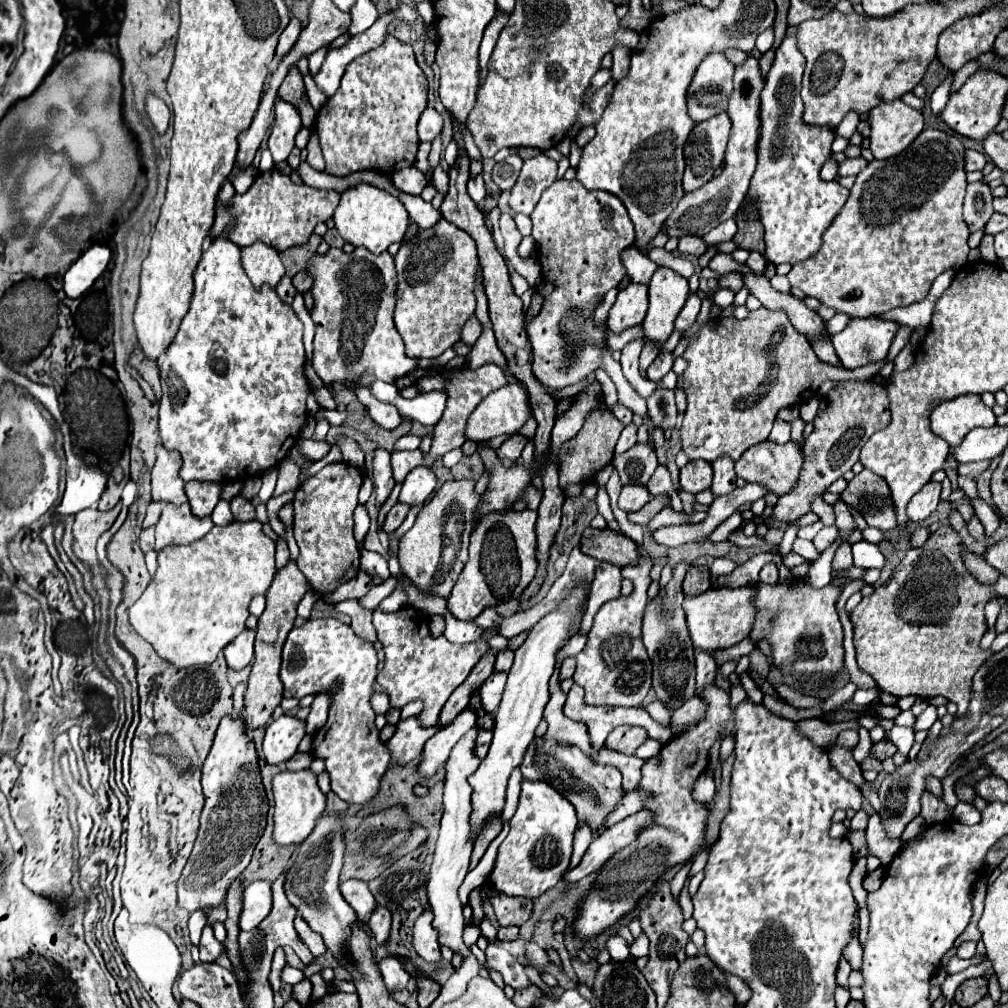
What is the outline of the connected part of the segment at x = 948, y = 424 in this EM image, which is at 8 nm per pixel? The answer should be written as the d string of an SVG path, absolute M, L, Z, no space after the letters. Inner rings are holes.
M962 395L934 407L930 415L930 429L942 437L950 447L956 447L964 435L976 427L992 427L996 417L986 407L980 395Z

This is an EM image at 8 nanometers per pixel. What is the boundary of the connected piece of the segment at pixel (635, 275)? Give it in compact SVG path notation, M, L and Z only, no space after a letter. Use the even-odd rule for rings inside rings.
M634 245L622 253L622 263L624 263L632 283L642 283L642 285L648 285L654 271L658 269L658 265L654 261L650 261L648 255L640 253Z

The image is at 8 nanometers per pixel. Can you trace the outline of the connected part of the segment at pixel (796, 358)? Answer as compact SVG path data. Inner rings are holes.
M766 307L750 311L748 319L742 321L738 321L736 317L732 319L718 317L704 327L692 325L686 331L686 335L692 335L690 345L682 355L684 359L688 359L688 367L682 373L684 375L682 387L688 397L688 409L684 413L680 437L682 437L682 449L686 451L688 459L714 461L720 455L728 453L732 455L734 461L738 461L748 447L768 439L778 409L804 405L808 399L818 395L818 387L828 379L846 381L846 379L874 377L880 371L880 367L887 363L886 359L883 359L854 371L848 371L844 367L832 367L816 357L816 353L810 347L810 341L804 339L804 335L800 335L788 323L784 311L770 311Z

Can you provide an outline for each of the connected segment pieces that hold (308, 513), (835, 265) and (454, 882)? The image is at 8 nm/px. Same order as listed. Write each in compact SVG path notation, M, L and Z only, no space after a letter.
M348 463L326 465L320 473L306 479L294 495L294 539L300 547L298 569L306 575L310 587L322 595L332 593L338 585L350 581L358 573L360 551L352 535L354 509L362 473Z
M924 129L900 155L884 161L870 161L868 167L856 175L846 205L836 215L832 227L824 233L822 249L790 269L790 285L818 299L822 305L832 307L836 313L846 313L848 317L882 315L894 307L922 301L932 281L942 271L968 259L970 247L966 241L970 233L962 219L962 199L966 191L964 151L966 149L958 135L940 129Z
M478 727L468 731L454 745L454 749L452 749L448 761L446 761L440 837L438 837L438 843L436 843L436 855L434 855L434 863L432 863L432 871L430 871L430 879L428 879L428 901L430 901L430 909L434 913L432 927L438 931L440 945L446 945L454 953L460 953L462 959L466 959L470 955L470 951L468 951L468 947L464 945L464 939L462 939L466 921L464 921L464 915L462 915L462 903L460 903L460 897L458 897L458 887L462 885L462 881L468 873L470 853L472 853L472 843L468 843L470 841L468 817L472 813L472 788L468 783L468 777L480 765L480 759L472 751L476 735L478 735Z

